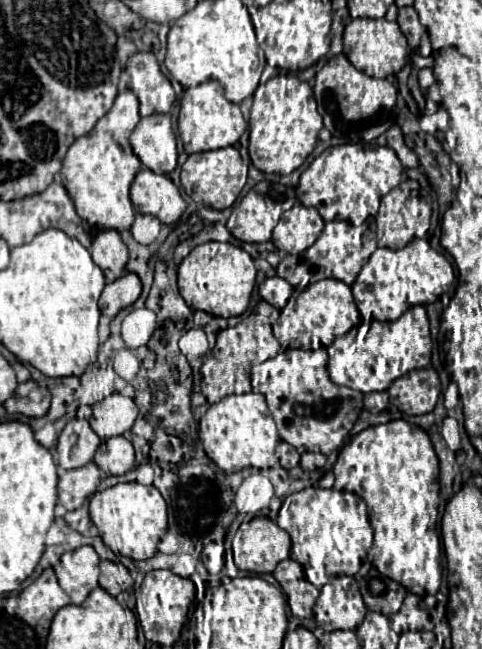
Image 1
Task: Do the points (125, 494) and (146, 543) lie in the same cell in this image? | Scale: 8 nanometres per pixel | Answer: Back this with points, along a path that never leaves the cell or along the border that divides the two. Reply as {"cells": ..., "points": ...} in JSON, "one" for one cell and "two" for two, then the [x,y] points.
{"cells":"one","points":[[129,536],[138,543]]}

